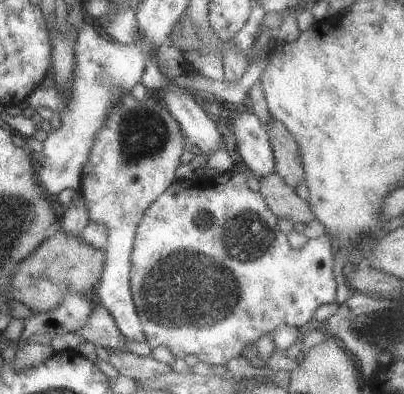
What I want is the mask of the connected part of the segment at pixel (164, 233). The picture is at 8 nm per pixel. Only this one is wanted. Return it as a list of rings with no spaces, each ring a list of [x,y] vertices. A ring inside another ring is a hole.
[[[233,169],[222,175],[213,175],[210,178],[174,180],[171,186],[157,197],[157,200],[147,208],[137,225],[133,248],[130,252],[130,287],[132,290],[137,316],[141,321],[146,341],[154,349],[157,346],[167,346],[176,358],[184,358],[187,354],[195,354],[200,361],[215,365],[225,365],[233,357],[242,354],[248,344],[256,343],[267,332],[273,333],[280,324],[295,326],[301,330],[311,324],[311,318],[322,304],[335,302],[337,282],[333,275],[333,263],[336,254],[333,254],[331,236],[323,233],[319,237],[308,239],[300,248],[294,249],[284,232],[278,227],[278,216],[267,206],[263,195],[254,192],[247,185],[247,172]]]

